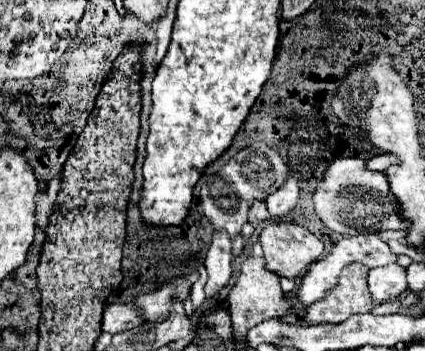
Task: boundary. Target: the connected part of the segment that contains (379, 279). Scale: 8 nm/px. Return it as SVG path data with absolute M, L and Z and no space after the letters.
M397 263L383 265L369 271L369 291L373 295L373 303L385 303L403 291L407 291L405 269Z

